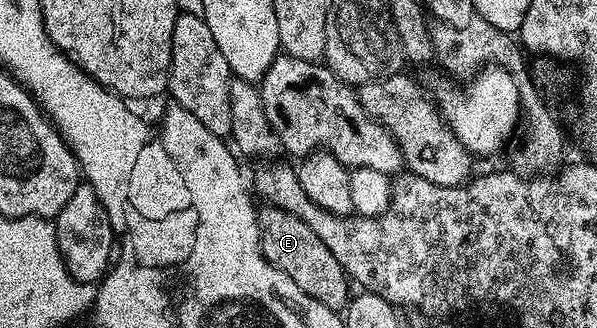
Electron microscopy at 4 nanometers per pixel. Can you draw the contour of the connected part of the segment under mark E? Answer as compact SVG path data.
M263 206L258 209L259 217L259 251L273 267L280 268L293 282L297 282L297 290L309 294L309 298L317 298L321 306L329 306L336 310L346 309L349 301L347 284L349 277L347 271L333 258L329 246L301 222L293 214L280 208Z

